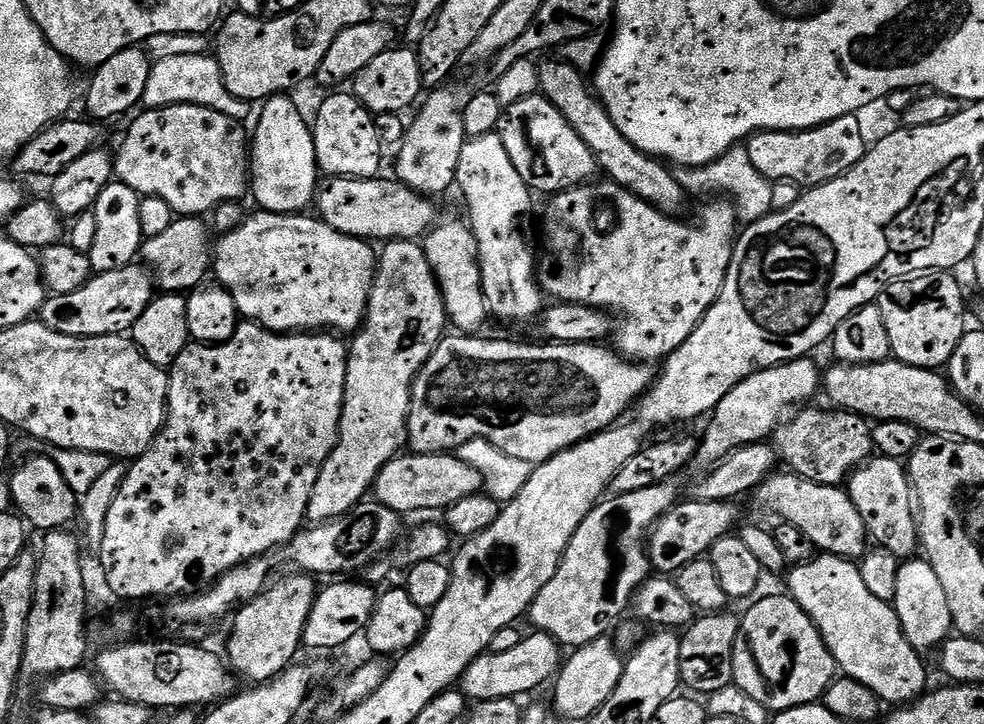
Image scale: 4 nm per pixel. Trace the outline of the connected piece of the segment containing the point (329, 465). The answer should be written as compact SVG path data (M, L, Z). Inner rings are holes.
M414 240L387 241L378 252L376 281L372 283L372 290L368 299L368 312L364 316L364 323L360 325L358 331L351 337L350 343L348 344L348 365L346 366L346 386L344 387L344 401L342 402L342 414L340 415L340 429L336 435L334 450L330 454L330 458L326 458L326 462L322 466L322 474L318 474L318 482L314 482L314 494L310 494L307 519L312 524L324 524L327 520L345 516L347 512L356 508L367 497L364 495L367 492L369 495L373 491L380 471L391 460L396 459L397 456L405 451L408 442L408 415L410 414L410 402L412 401L412 384L416 381L418 373L426 366L426 362L434 354L434 350L438 347L440 341L444 339L449 324L448 311L444 305L440 284L436 281L436 275L426 258L423 247Z

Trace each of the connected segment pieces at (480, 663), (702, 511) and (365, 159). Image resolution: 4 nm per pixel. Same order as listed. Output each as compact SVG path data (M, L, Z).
M533 631L532 636L525 635L518 642L518 646L504 651L502 654L485 654L479 656L471 666L460 676L459 691L463 692L469 701L501 700L503 696L513 698L523 697L523 692L532 692L540 688L544 683L551 681L559 673L562 667L561 645L557 644L553 636L547 636L545 632Z
M695 498L686 500L676 503L656 523L656 527L652 529L649 535L648 558L651 560L652 567L657 573L675 574L679 572L682 566L701 559L711 550L714 542L718 542L718 538L729 535L737 527L737 505L735 503L722 500L702 502Z
M336 90L320 104L316 112L316 121L311 121L311 129L314 140L314 150L317 154L317 166L325 177L335 178L338 176L349 176L355 180L371 180L379 177L380 172L380 128L376 125L377 117L368 111L364 105L348 90Z

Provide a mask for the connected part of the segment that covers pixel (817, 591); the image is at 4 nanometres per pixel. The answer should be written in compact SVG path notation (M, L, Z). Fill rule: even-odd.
M816 554L804 564L795 565L787 576L787 595L806 610L836 660L837 669L847 679L866 686L885 705L892 704L888 706L907 706L924 695L929 684L921 653L910 646L895 607L866 590L859 563L842 556Z

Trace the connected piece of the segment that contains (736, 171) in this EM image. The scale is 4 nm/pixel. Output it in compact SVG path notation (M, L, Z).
M747 147L731 148L729 152L722 154L722 158L718 158L706 166L698 166L697 168L677 167L675 174L689 197L704 196L703 198L727 198L731 200L736 205L739 219L745 225L758 222L773 211L771 204L773 181L768 180L762 174L758 174L754 162L750 162Z

